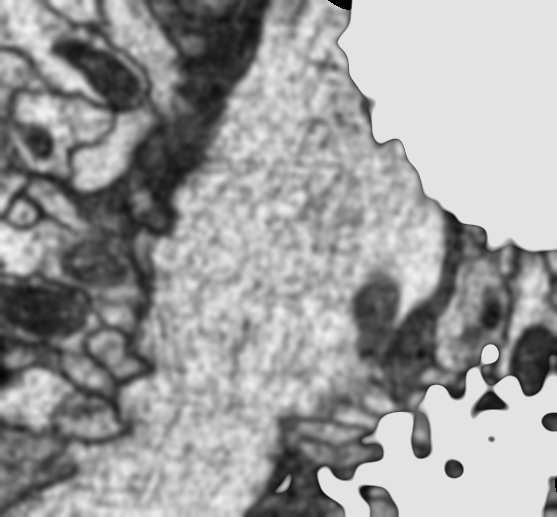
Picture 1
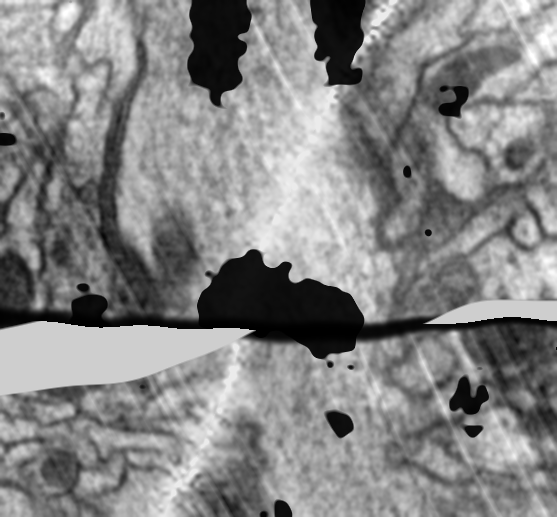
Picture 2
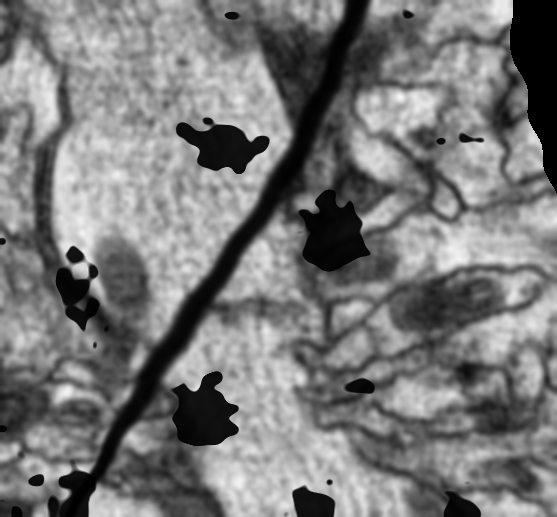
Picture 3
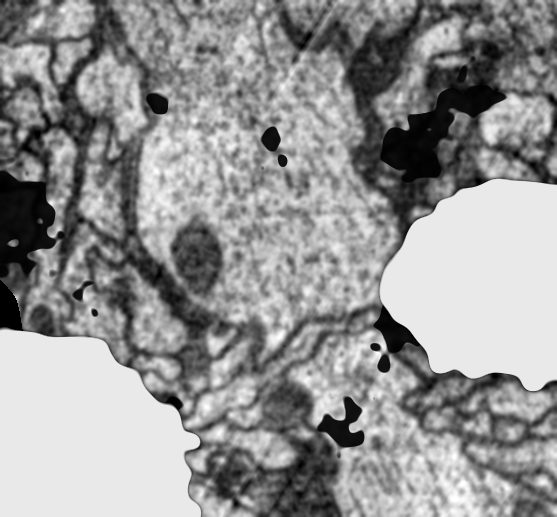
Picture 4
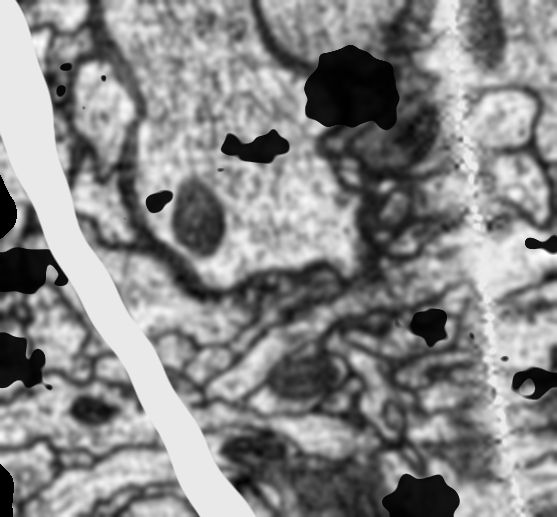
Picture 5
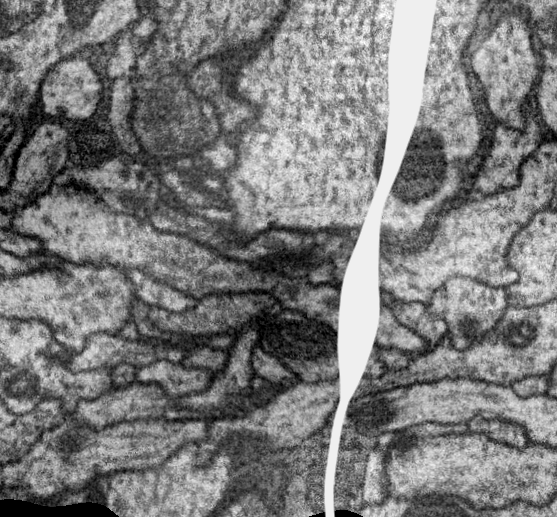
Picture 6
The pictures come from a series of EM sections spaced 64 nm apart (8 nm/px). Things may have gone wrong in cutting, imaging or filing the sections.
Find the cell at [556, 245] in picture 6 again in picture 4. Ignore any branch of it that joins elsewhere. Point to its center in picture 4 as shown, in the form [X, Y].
[98, 332]

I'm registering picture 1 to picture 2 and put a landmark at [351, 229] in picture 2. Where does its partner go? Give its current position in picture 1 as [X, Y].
[201, 223]

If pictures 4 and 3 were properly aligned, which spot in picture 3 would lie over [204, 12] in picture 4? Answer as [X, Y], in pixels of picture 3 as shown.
[123, 19]

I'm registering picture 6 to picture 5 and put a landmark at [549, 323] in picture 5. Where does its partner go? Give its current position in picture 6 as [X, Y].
[46, 292]

